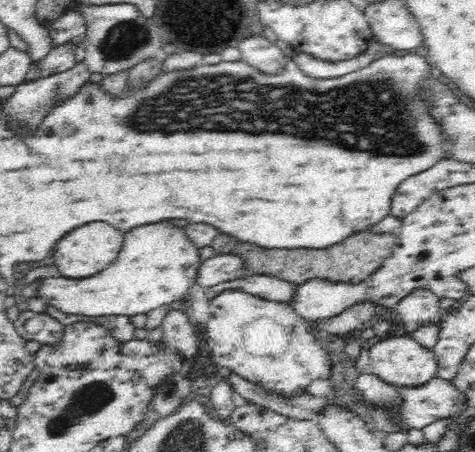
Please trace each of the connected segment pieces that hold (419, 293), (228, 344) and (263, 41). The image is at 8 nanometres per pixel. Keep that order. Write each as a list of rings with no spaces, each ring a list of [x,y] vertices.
[[[414,288],[396,304],[396,314],[402,323],[416,322],[421,325],[440,320],[444,313],[440,309],[441,297],[430,288]]]
[[[242,288],[220,290],[210,299],[209,305],[213,316],[201,328],[201,332],[208,338],[206,341],[212,349],[212,359],[218,366],[228,367],[240,376],[284,395],[308,387],[315,379],[328,378],[330,355],[311,333],[311,323],[301,317],[292,305],[261,298]]]
[[[263,33],[240,40],[237,47],[242,59],[264,72],[275,73],[286,64],[284,52]]]

